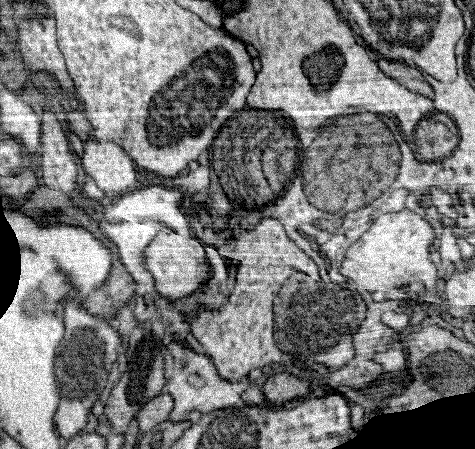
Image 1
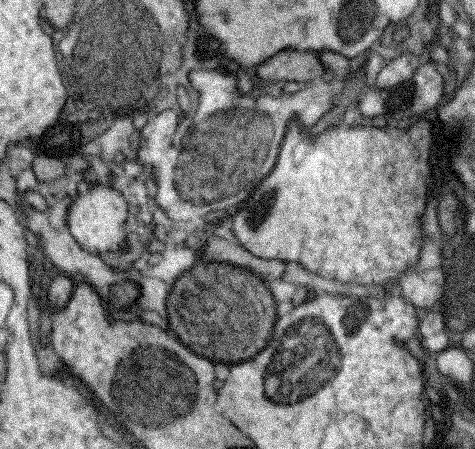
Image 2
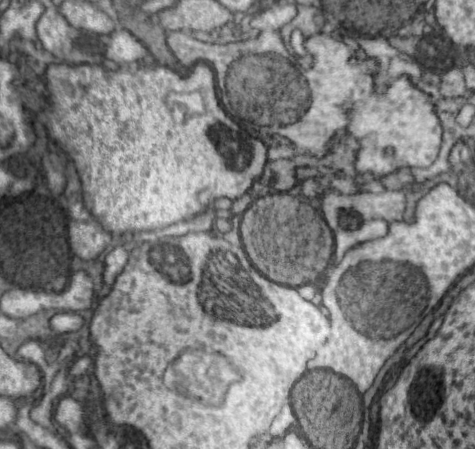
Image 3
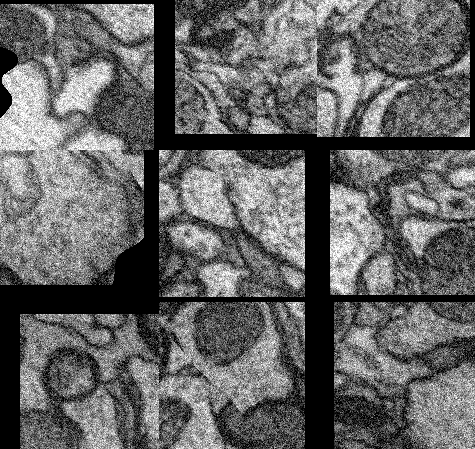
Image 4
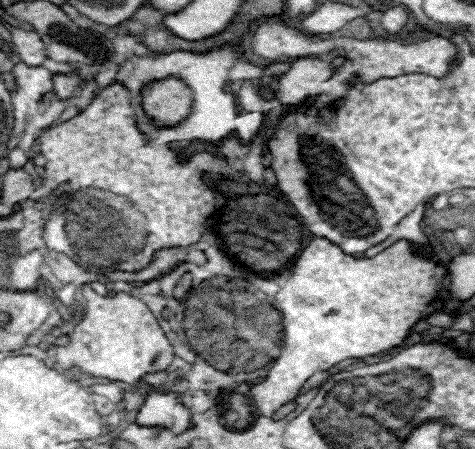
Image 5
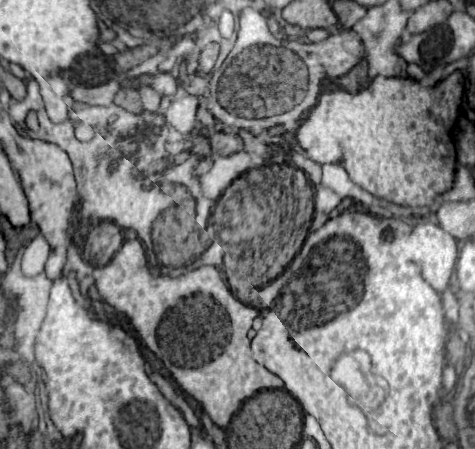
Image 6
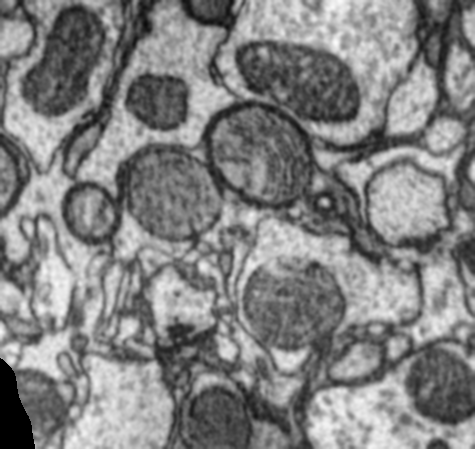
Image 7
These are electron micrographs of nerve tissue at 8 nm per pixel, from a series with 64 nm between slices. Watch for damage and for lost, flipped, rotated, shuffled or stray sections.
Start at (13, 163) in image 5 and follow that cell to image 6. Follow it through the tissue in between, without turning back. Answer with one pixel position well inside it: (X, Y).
(350, 13)

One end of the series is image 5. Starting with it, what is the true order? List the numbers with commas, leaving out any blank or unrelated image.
5, 1, 7, 4, 6, 2, 3

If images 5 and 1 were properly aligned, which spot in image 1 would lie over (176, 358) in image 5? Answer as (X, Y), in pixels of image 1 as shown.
(401, 206)

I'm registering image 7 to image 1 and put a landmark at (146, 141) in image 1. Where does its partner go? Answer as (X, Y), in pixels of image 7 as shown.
(358, 98)

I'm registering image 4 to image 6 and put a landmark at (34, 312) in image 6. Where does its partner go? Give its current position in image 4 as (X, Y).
(158, 346)

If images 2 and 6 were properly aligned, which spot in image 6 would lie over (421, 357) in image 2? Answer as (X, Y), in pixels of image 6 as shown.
(457, 297)

